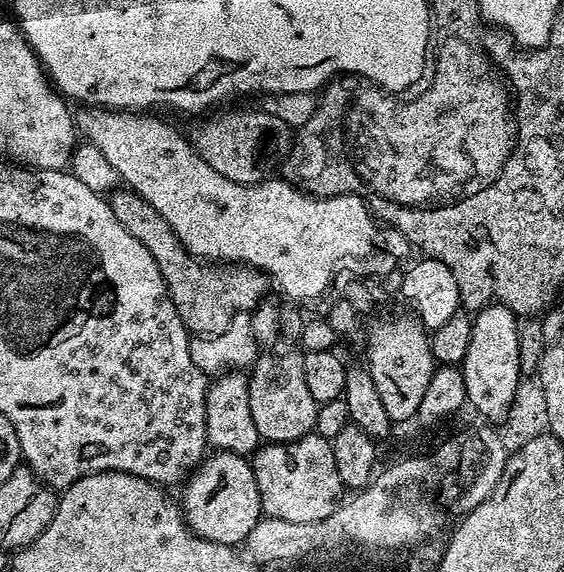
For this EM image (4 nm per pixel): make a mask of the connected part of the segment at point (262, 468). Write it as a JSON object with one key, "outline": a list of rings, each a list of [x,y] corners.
{"outline":[[[310,434],[290,444],[266,443],[253,453],[251,463],[265,516],[283,518],[283,522],[318,524],[342,503],[343,485],[339,470],[335,470],[333,445],[322,436]]]}

